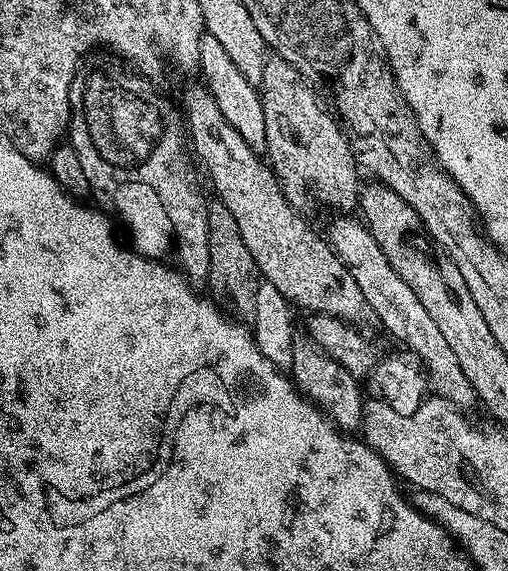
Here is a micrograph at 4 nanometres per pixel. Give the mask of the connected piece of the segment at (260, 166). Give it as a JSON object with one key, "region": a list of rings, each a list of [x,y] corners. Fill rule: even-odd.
{"region":[[[197,84],[198,86],[190,86],[182,94],[182,106],[186,109],[186,116],[184,112],[184,122],[188,129],[188,138],[192,143],[192,150],[198,153],[198,158],[202,162],[206,162],[206,170],[210,173],[210,182],[214,185],[217,201],[222,202],[228,208],[228,212],[232,212],[232,216],[236,216],[236,225],[240,228],[240,236],[244,236],[244,244],[248,244],[248,252],[252,252],[252,260],[256,260],[258,265],[258,273],[262,275],[263,279],[272,284],[276,284],[276,289],[280,292],[284,292],[284,296],[295,307],[303,306],[306,312],[313,312],[316,314],[327,314],[329,318],[339,318],[342,322],[349,322],[351,324],[363,324],[362,322],[371,321],[374,318],[372,308],[368,304],[368,300],[364,300],[364,292],[360,292],[360,284],[356,284],[356,280],[352,280],[352,272],[343,264],[334,253],[333,246],[325,237],[322,238],[305,222],[303,215],[299,211],[295,210],[282,194],[282,185],[278,182],[278,177],[274,175],[273,170],[263,159],[255,153],[252,148],[248,148],[248,144],[245,143],[240,137],[240,132],[236,132],[236,128],[232,128],[232,124],[228,124],[228,120],[224,120],[224,115],[220,112],[220,107],[216,105],[216,100],[212,100],[210,91],[206,89],[205,85]]]}

